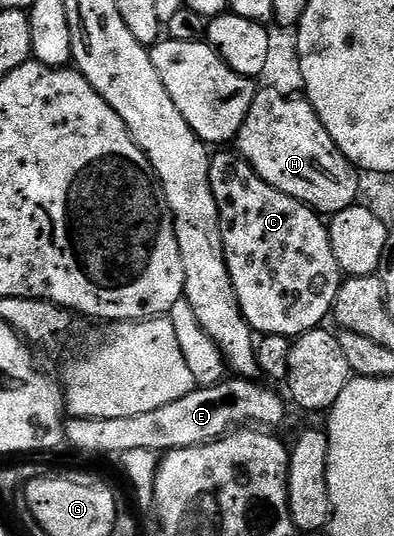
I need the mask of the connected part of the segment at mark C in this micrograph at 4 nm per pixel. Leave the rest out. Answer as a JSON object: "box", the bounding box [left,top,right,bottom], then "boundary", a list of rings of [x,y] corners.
{"box":[209,153,343,337],"boundary":[[[236,153],[214,154],[209,160],[209,180],[215,205],[219,209],[221,240],[227,269],[231,273],[237,304],[243,317],[254,332],[261,335],[287,335],[296,337],[316,331],[326,318],[330,318],[333,302],[343,282],[343,272],[331,249],[326,220],[307,205],[279,193],[267,185],[251,169],[246,159]]]}

